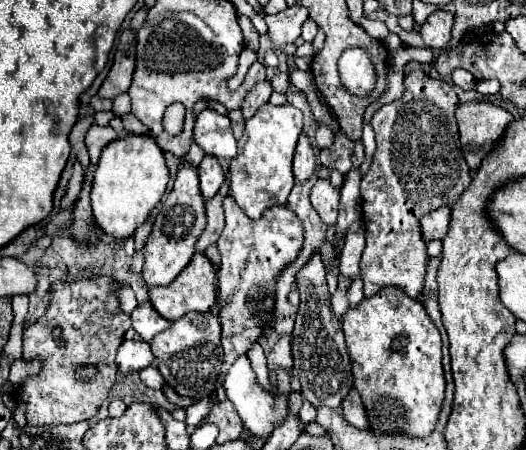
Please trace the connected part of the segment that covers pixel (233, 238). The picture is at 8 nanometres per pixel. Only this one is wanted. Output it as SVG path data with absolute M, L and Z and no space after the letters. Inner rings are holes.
M228 195L224 199L226 225L218 239L222 255L218 271L218 319L222 325L224 365L216 381L216 387L224 383L224 375L236 357L246 355L250 347L264 335L264 329L274 327L274 293L278 275L298 257L304 243L304 227L294 211L288 207L270 207L258 221L250 219L236 201ZM270 315L270 317L268 317ZM270 319L270 323L268 323Z

